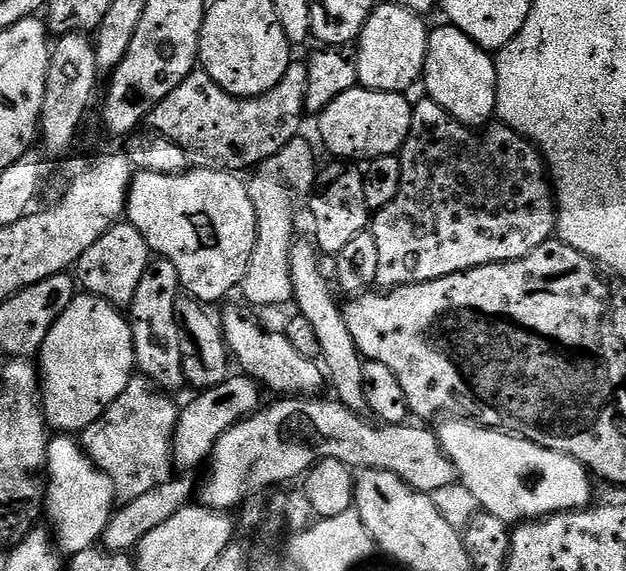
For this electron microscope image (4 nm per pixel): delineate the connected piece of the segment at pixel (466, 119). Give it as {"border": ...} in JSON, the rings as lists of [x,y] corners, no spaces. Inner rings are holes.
{"border":[[[451,25],[433,26],[428,33],[428,52],[422,82],[433,99],[459,123],[473,129],[493,122],[496,114],[496,60],[479,47],[462,29]]]}

